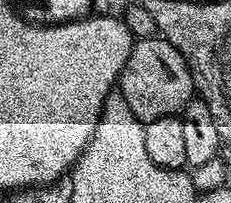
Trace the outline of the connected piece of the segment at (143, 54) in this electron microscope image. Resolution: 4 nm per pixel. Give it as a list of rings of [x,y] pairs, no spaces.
[[[159,35],[142,38],[133,44],[130,55],[120,72],[118,91],[122,95],[122,99],[126,99],[126,104],[130,106],[130,111],[134,111],[137,119],[145,123],[154,119],[183,114],[184,108],[194,100],[194,86],[192,84],[192,76],[190,75],[190,67],[186,63],[186,59],[182,59],[179,51]]]

